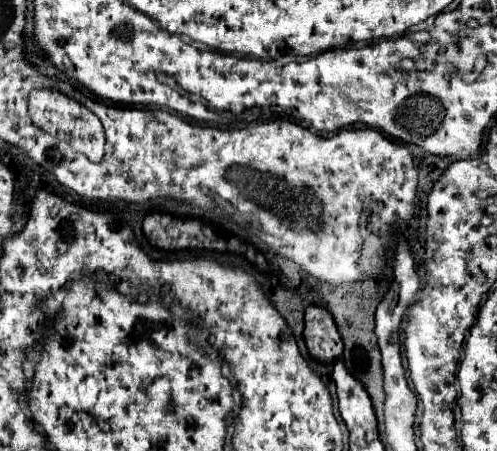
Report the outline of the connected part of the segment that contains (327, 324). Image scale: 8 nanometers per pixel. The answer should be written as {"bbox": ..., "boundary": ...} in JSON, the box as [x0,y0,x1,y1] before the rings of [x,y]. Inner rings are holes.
{"bbox":[304,304,342,364],"boundary":[[[314,304],[306,308],[304,340],[310,356],[324,364],[332,364],[342,356],[342,338],[332,314],[326,308]]]}

